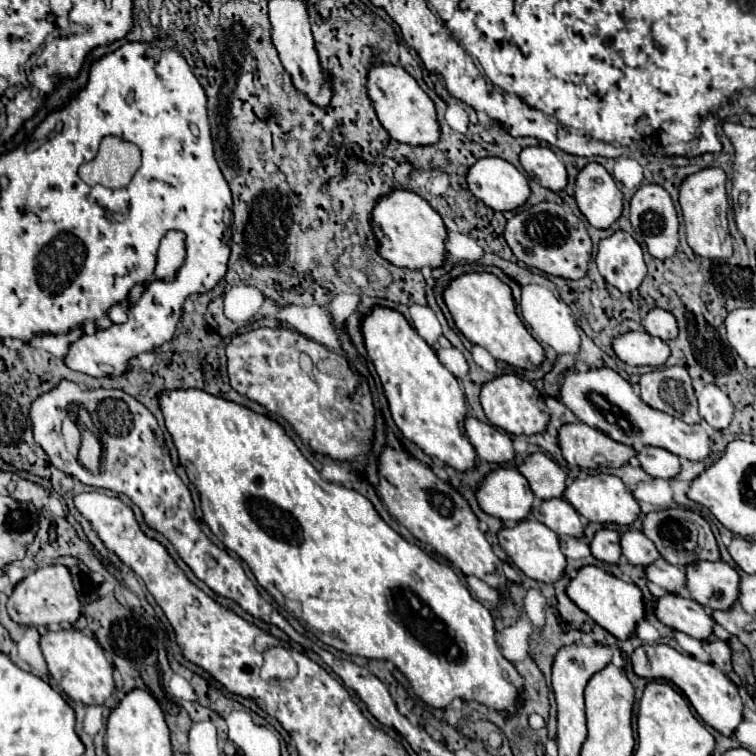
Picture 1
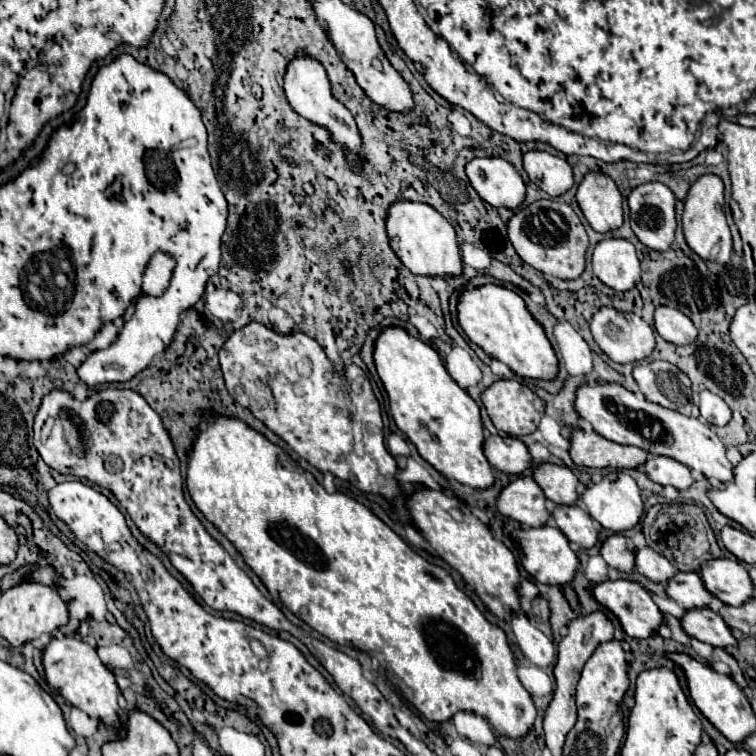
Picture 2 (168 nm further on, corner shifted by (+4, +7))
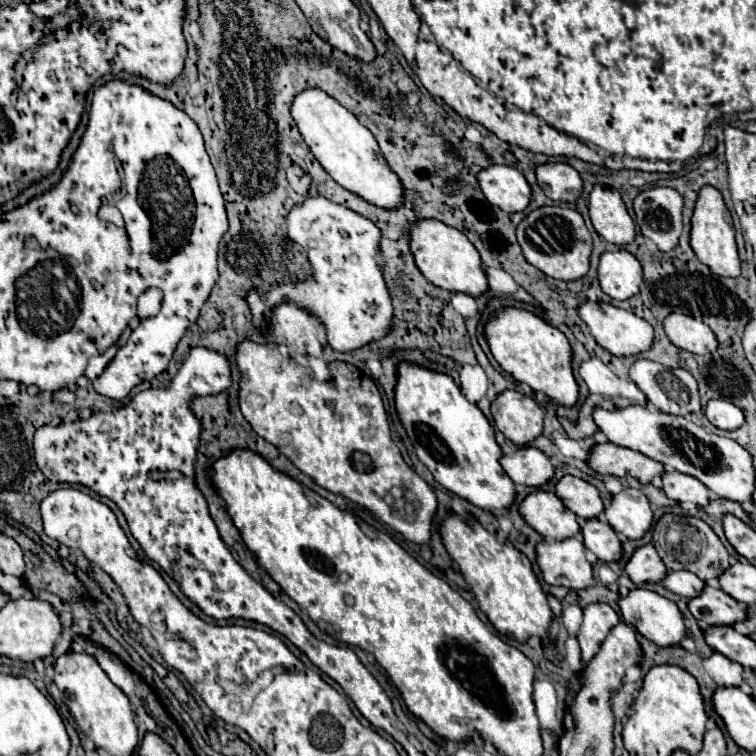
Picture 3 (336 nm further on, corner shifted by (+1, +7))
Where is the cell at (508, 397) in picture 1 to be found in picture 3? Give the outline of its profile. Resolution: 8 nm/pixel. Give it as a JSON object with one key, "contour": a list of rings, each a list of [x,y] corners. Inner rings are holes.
{"contour":[[[505,390],[491,404],[497,430],[515,446],[527,446],[543,432],[543,408],[517,390]]]}

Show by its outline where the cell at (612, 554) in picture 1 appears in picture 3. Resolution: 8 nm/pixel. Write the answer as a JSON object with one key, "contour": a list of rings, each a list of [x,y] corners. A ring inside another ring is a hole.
{"contour":[[[647,544],[633,552],[631,560],[625,566],[625,572],[637,586],[647,584],[647,582],[659,584],[667,576],[667,566],[659,558],[653,544]]]}

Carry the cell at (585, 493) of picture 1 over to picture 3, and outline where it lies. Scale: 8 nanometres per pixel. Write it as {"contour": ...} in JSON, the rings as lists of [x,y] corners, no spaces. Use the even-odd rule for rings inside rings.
{"contour":[[[625,488],[621,494],[615,494],[611,506],[605,508],[605,518],[617,532],[631,540],[643,538],[653,524],[649,500],[635,488]]]}

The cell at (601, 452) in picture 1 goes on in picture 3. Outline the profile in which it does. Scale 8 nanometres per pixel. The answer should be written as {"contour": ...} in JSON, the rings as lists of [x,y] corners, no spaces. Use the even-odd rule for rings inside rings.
{"contour":[[[611,442],[595,444],[587,462],[599,474],[609,474],[617,478],[633,476],[641,484],[651,484],[655,476],[661,476],[665,472],[661,462],[643,456],[641,452],[615,446]]]}

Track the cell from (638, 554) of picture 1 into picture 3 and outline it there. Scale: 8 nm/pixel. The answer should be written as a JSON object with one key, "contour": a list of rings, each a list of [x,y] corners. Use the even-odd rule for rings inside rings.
{"contour":[[[667,572],[665,580],[661,584],[667,590],[671,590],[683,598],[695,598],[705,588],[705,582],[691,572]]]}

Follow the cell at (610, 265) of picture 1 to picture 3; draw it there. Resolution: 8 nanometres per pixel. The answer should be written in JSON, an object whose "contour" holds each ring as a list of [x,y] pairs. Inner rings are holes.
{"contour":[[[627,250],[603,252],[597,274],[601,290],[613,300],[627,300],[639,294],[639,286],[643,282],[641,264]]]}

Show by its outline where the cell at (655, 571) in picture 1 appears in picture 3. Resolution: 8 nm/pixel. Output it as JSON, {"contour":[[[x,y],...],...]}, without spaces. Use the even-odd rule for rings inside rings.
{"contour":[[[711,586],[689,602],[689,610],[703,626],[735,626],[747,618],[747,610],[735,598]]]}

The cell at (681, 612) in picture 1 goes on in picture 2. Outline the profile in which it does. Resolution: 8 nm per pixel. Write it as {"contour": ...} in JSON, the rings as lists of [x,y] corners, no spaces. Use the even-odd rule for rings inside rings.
{"contour":[[[710,608],[686,610],[686,614],[680,618],[680,624],[688,636],[698,638],[700,642],[706,642],[710,646],[726,648],[736,644],[730,628],[724,624],[720,614],[712,612]]]}

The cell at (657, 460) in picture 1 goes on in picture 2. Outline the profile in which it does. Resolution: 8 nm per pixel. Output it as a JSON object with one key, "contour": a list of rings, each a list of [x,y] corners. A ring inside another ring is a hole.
{"contour":[[[650,456],[644,462],[644,470],[646,474],[658,482],[658,484],[670,484],[678,490],[684,490],[692,484],[692,472],[688,466],[680,464],[678,460],[670,458],[670,456]]]}

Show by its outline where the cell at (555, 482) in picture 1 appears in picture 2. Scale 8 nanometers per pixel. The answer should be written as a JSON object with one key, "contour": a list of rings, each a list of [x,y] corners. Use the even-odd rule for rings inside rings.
{"contour":[[[542,462],[534,468],[532,478],[554,504],[574,504],[578,500],[578,478],[566,466]]]}

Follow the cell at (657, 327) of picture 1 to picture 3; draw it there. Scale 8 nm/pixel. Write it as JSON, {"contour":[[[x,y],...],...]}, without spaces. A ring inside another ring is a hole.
{"contour":[[[669,314],[663,326],[667,338],[681,350],[693,354],[711,354],[717,350],[715,332],[707,324],[695,320],[693,316]]]}

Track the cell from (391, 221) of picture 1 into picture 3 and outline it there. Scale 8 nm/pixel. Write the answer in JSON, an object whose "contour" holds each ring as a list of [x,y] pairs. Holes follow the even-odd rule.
{"contour":[[[421,220],[411,228],[411,252],[415,256],[421,274],[435,286],[447,292],[463,292],[467,296],[481,296],[489,290],[487,274],[477,248],[467,240],[463,232],[451,228],[439,220]]]}

